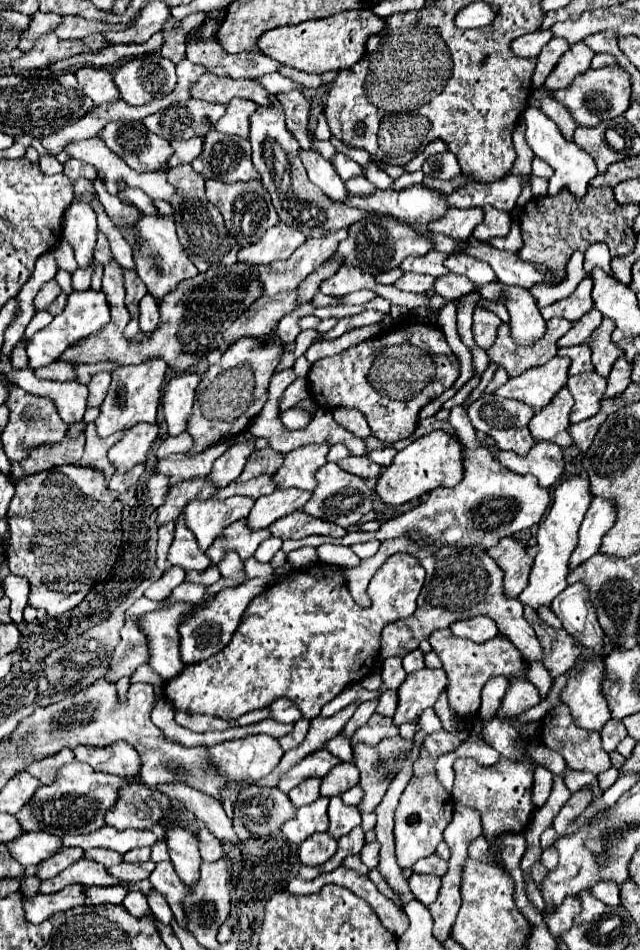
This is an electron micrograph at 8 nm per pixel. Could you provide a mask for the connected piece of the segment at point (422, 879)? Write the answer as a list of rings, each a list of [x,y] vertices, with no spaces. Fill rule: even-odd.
[[[412,873],[412,877],[408,879],[408,883],[410,883],[410,889],[412,889],[414,897],[416,897],[420,903],[430,905],[430,903],[436,901],[438,889],[440,889],[440,877]]]

